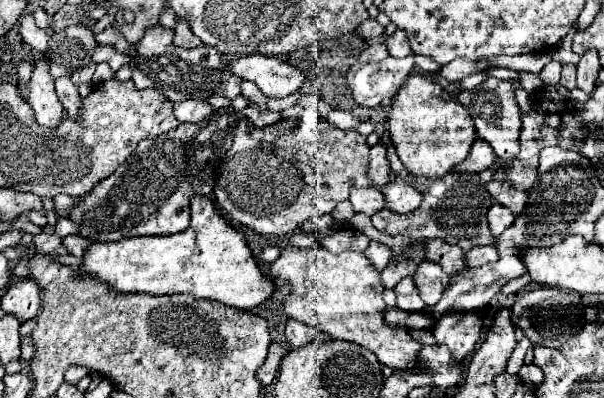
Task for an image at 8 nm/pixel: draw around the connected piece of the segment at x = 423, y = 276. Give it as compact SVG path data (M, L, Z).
M422 261L418 265L418 269L414 271L412 279L426 305L436 305L450 281L450 277L442 271L442 267L438 267L438 263L430 263L430 261Z

